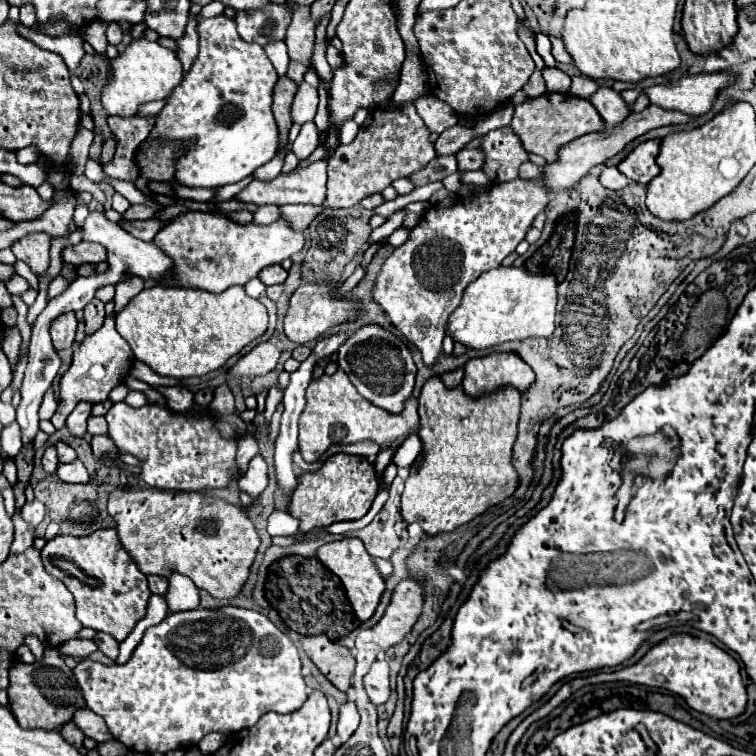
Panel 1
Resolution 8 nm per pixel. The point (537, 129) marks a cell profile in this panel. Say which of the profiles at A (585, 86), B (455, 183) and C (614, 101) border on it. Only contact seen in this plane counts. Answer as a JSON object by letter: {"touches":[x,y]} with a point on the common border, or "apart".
{"A":{"touches":[576,95]},"B":"apart","C":{"touches":[597,111]}}

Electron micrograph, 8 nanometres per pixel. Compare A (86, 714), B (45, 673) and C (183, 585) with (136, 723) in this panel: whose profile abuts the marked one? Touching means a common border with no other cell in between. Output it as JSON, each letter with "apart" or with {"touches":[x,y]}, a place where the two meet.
{"A":{"touches":[102,718]},"B":{"touches":[78,686]},"C":{"touches":[184,610]}}

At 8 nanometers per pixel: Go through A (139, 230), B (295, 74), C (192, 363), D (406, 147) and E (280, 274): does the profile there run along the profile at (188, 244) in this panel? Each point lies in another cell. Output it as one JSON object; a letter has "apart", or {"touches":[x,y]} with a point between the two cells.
{"A":{"touches":[156,232]},"B":"apart","C":{"touches":[199,288]},"D":{"touches":[289,226]},"E":{"touches":[267,266]}}

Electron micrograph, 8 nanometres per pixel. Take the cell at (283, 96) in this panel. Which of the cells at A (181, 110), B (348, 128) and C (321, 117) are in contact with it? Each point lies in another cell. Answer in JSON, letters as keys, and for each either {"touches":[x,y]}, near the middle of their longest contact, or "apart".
{"A":{"touches":[274,117]},"B":"apart","C":"apart"}

